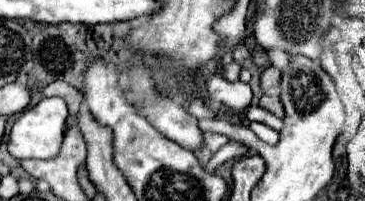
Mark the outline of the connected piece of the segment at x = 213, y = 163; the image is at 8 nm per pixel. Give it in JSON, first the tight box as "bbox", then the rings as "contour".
{"bbox":[206,141,248,173],"contour":[[[230,141],[223,147],[221,147],[211,158],[211,160],[206,165],[206,170],[209,173],[215,171],[215,169],[225,163],[226,161],[234,158],[244,156],[248,151],[248,148],[238,142]]]}

